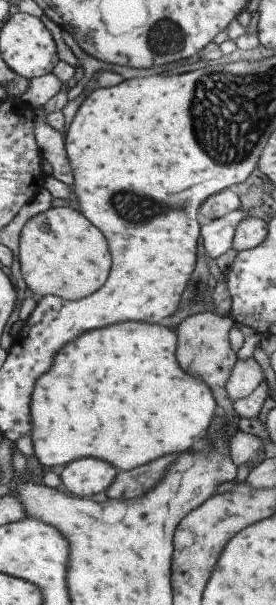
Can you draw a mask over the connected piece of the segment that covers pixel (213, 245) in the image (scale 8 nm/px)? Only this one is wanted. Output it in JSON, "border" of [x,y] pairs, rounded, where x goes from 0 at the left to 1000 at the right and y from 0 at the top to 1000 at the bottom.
{"border":[[[866,340],[801,360],[725,374],[736,410],[757,426],[786,426],[837,410],[837,393],[844,393],[855,374],[899,354],[902,349],[877,347]]]}

